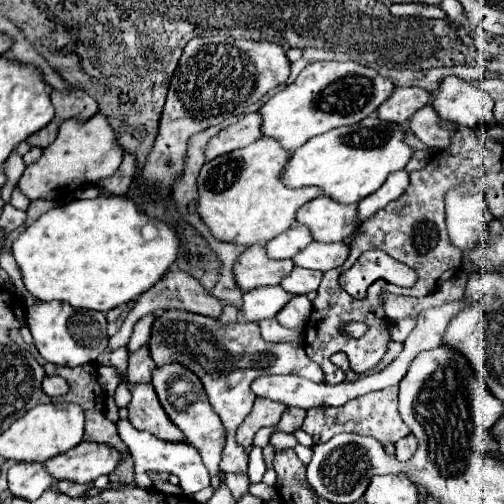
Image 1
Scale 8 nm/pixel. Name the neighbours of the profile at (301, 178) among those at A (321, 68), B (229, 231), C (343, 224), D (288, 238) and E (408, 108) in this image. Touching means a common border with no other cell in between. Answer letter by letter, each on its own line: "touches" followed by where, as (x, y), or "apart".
A: touches (332, 129)
B: touches (297, 187)
C: touches (339, 201)
D: apart
E: touches (387, 120)

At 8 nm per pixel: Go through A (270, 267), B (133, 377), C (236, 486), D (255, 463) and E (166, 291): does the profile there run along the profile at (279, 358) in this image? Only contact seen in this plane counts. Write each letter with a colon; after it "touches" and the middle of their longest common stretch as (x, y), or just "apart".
A: apart
B: touches (151, 356)
C: touches (236, 473)
D: touches (247, 464)
E: touches (188, 311)

